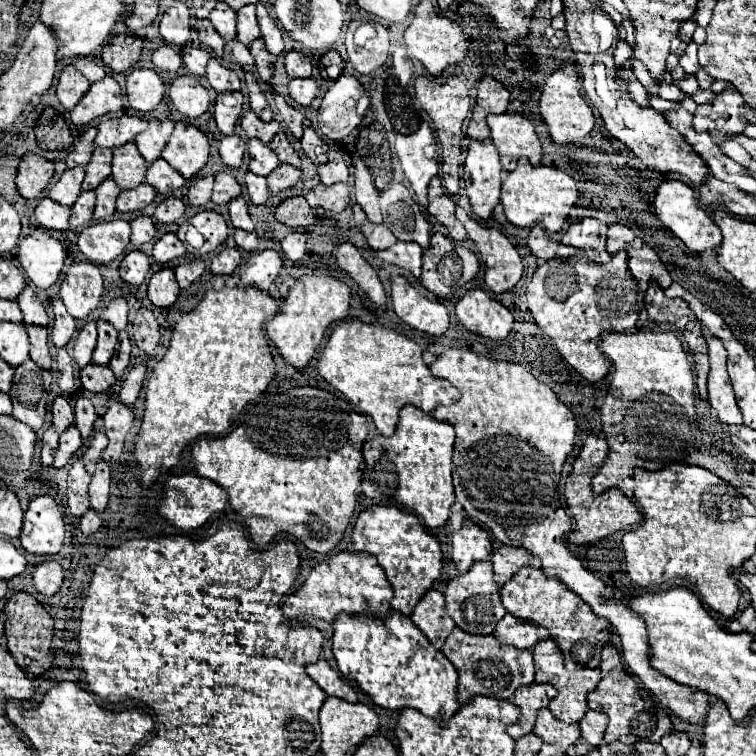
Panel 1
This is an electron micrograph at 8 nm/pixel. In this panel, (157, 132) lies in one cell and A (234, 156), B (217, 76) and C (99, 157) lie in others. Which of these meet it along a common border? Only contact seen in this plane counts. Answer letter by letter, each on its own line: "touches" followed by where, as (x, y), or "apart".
A: apart
B: apart
C: apart

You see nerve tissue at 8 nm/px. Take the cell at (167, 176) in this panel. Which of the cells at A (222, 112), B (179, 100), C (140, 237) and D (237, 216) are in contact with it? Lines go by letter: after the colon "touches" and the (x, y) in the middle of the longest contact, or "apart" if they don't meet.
A: apart
B: apart
C: apart
D: apart

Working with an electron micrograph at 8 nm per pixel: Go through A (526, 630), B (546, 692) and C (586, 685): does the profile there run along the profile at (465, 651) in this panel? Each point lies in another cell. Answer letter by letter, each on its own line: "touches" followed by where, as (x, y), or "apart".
A: touches (509, 644)
B: touches (519, 687)
C: touches (533, 663)

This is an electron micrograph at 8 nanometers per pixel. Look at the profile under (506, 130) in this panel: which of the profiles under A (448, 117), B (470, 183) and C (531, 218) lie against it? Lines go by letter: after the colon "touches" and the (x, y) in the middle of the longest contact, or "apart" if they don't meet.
A: apart
B: touches (498, 153)
C: touches (518, 161)

